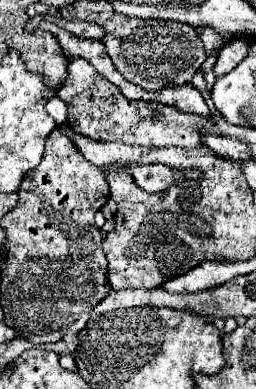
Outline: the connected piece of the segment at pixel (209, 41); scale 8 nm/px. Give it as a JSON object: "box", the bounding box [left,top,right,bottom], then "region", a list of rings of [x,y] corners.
{"box":[200,28,226,54],"region":[[[210,28],[202,30],[202,32],[200,32],[200,38],[202,38],[204,48],[206,48],[206,52],[208,52],[208,54],[210,54],[212,50],[220,50],[220,48],[226,44],[226,38],[220,38],[220,36],[218,36],[218,32],[212,32]]]}

